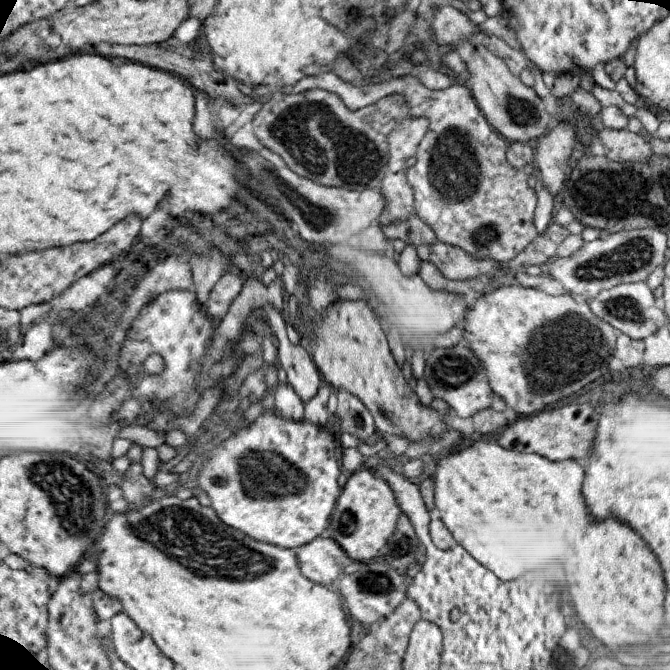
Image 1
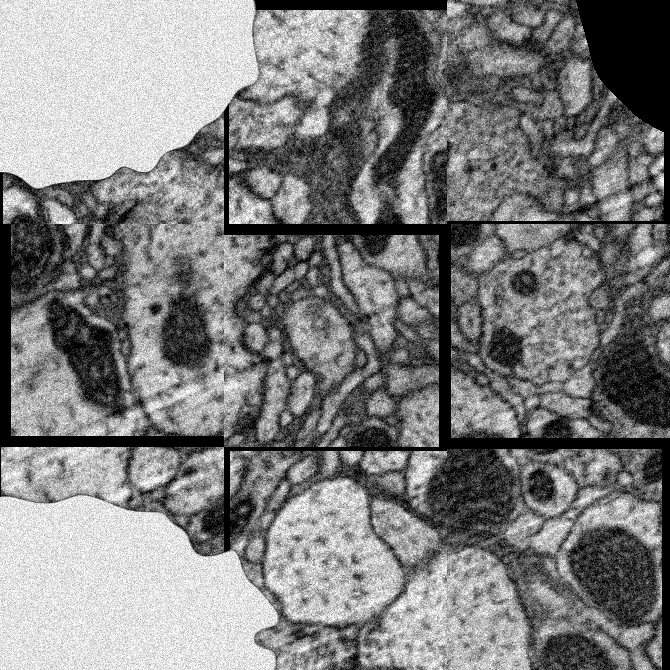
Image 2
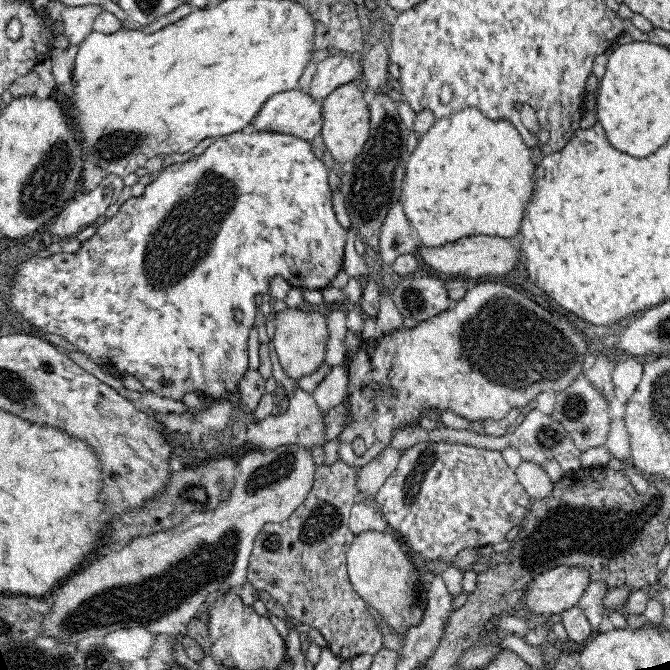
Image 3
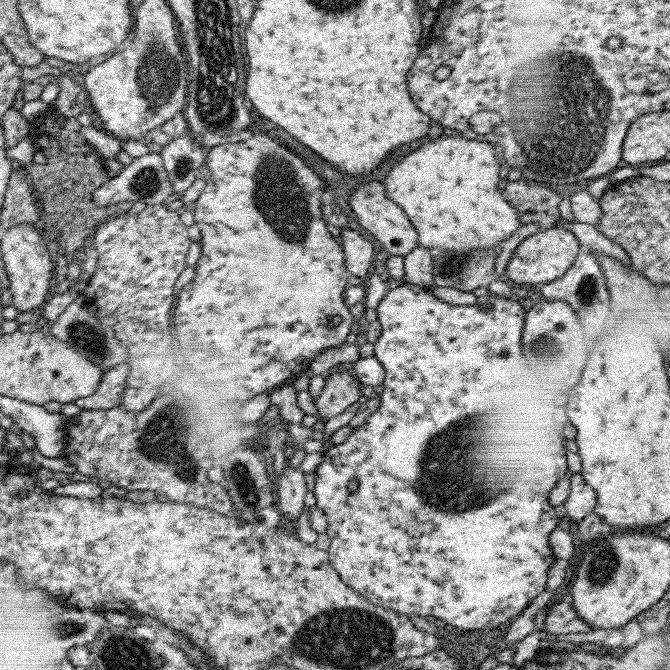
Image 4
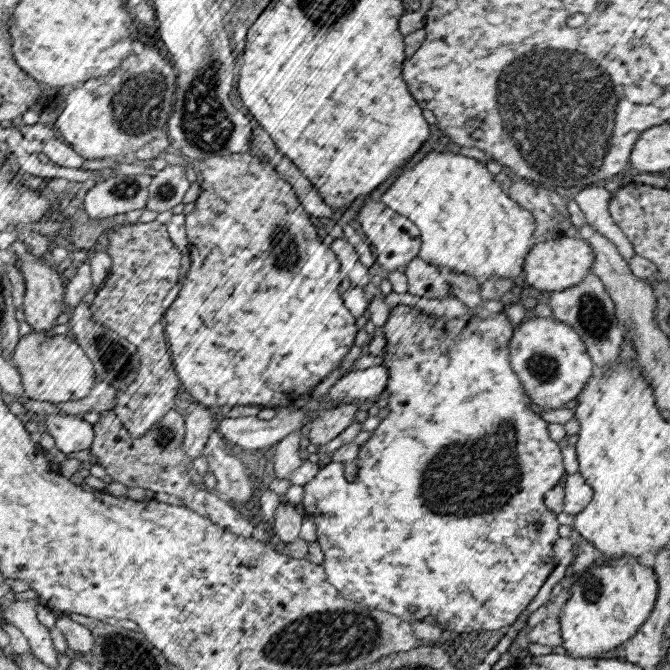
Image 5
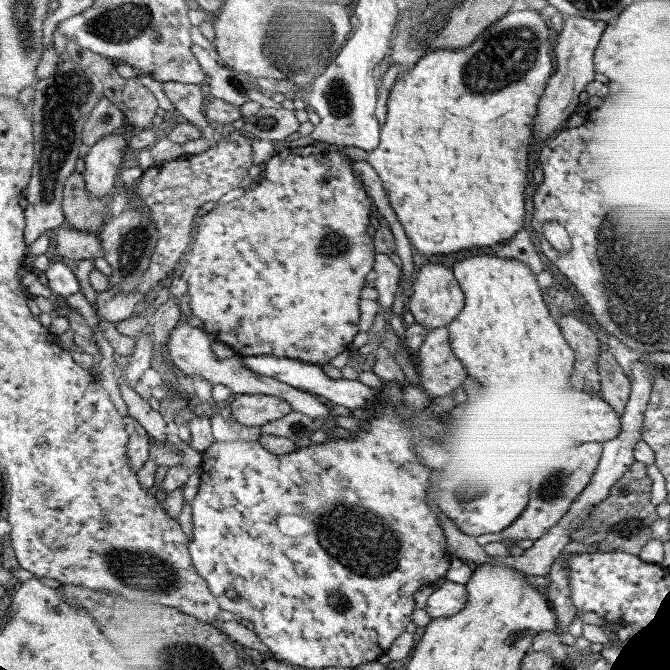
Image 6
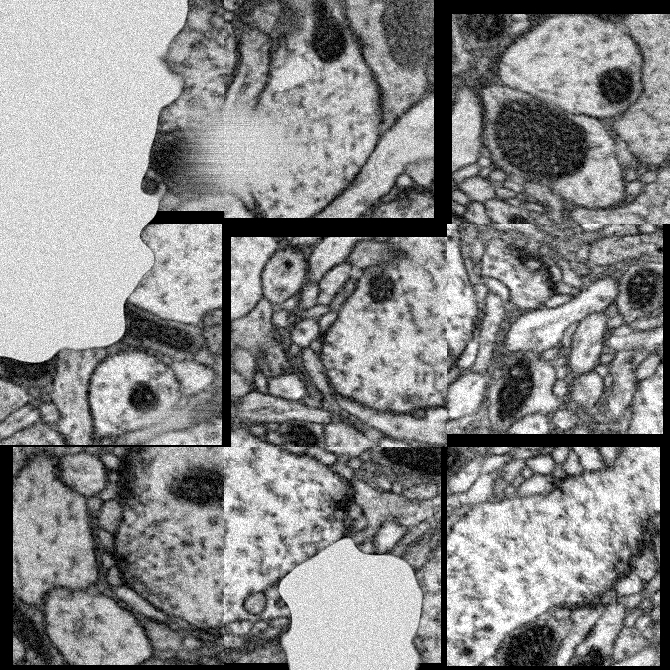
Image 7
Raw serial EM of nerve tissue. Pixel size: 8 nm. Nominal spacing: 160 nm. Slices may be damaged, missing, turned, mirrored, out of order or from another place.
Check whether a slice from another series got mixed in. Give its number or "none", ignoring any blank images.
none

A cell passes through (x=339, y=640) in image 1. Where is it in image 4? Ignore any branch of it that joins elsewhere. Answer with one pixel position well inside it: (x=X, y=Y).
(x=642, y=457)

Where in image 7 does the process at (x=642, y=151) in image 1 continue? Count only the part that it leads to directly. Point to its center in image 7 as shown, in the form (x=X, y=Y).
(x=586, y=351)

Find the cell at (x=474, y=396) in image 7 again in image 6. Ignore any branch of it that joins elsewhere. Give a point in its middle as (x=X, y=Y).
(x=189, y=350)

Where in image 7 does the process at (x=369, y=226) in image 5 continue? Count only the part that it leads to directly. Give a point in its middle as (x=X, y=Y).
(x=285, y=275)

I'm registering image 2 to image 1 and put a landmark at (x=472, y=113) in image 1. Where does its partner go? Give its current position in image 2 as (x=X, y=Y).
(x=586, y=255)

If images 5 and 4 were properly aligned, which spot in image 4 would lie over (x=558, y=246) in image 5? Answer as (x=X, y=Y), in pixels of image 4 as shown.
(x=553, y=243)

